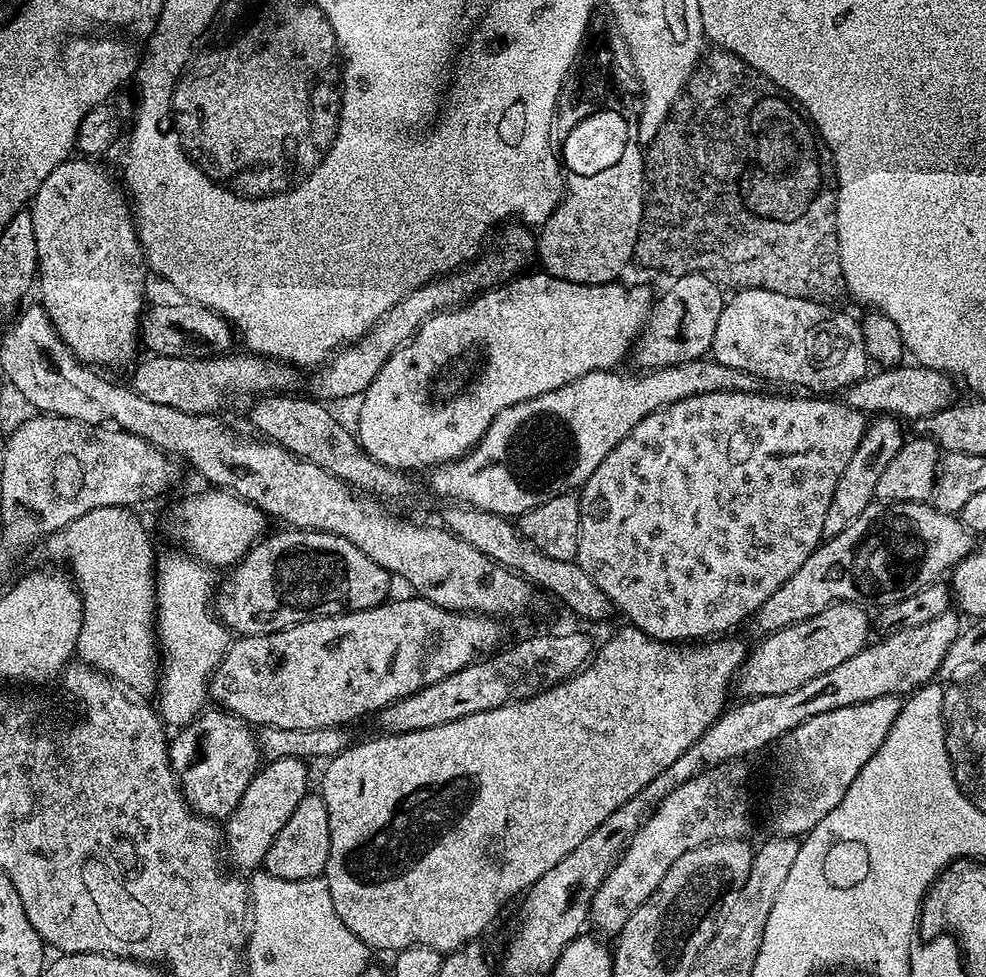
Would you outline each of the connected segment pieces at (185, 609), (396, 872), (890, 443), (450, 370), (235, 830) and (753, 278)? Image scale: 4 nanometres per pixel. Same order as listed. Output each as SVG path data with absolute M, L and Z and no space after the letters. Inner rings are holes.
M168 552L164 557L161 555L157 559L154 569L156 578L156 639L159 651L163 653L162 663L158 668L158 693L160 692L158 715L168 726L172 726L172 724L176 724L175 726L186 725L200 715L205 707L204 699L207 701L210 696L210 677L216 671L222 657L228 653L230 643L229 629L225 628L219 619L214 618L213 609L210 607L214 600L213 569L187 554L176 552Z
M623 626L604 645L595 649L594 655L579 672L574 673L571 678L564 680L561 684L556 684L552 688L548 688L545 692L539 692L536 696L531 696L525 700L515 700L506 706L498 706L494 710L482 710L478 714L466 714L466 718L454 718L454 722L446 722L442 726L430 726L426 730L414 730L413 732L398 732L395 734L379 734L373 740L364 740L361 742L353 742L350 747L342 754L332 757L323 765L324 777L320 780L320 788L318 795L326 802L326 814L330 818L330 854L328 861L322 873L323 879L328 882L330 890L330 898L334 902L334 910L338 910L338 918L342 918L342 922L346 922L348 929L354 933L363 944L367 944L369 949L376 948L392 948L391 950L399 950L401 948L412 948L415 944L422 946L430 946L434 950L438 950L441 954L455 952L457 948L463 948L465 944L470 944L481 939L480 935L487 930L492 924L492 919L499 914L504 908L504 903L511 896L519 897L528 891L532 884L538 882L540 878L548 870L558 865L562 858L566 858L568 854L576 846L581 845L586 838L593 834L598 826L610 818L612 814L624 803L629 802L640 790L648 783L652 782L658 774L662 774L668 766L674 765L678 758L685 754L686 750L700 738L708 730L721 715L723 715L726 705L729 703L728 691L733 691L734 681L737 679L740 668L743 667L746 659L746 647L740 640L728 640L732 638L712 638L707 642L669 642L667 640L656 640L652 636L648 636L642 630L631 626Z
M880 414L875 417L876 420L867 425L862 434L862 442L858 444L858 450L854 452L854 458L846 464L846 470L842 478L838 480L838 486L834 488L834 498L830 498L830 507L826 510L826 522L822 522L824 536L837 536L866 510L876 500L876 483L878 478L890 466L890 458L898 454L898 450L904 445L906 433L900 429L901 421L897 417L887 414Z
M537 270L529 276L517 275L507 282L501 282L479 294L471 297L458 308L450 308L442 312L435 312L424 325L422 325L407 344L403 344L378 370L378 378L370 382L370 386L359 397L360 413L356 416L354 433L366 455L376 460L385 468L408 470L408 468L425 468L431 470L442 464L450 464L453 460L468 453L473 446L482 439L490 422L502 410L514 406L518 402L526 402L530 398L538 398L538 394L550 394L550 390L558 390L558 386L566 386L584 374L591 372L606 372L617 367L616 364L623 356L631 353L640 333L648 322L648 314L652 311L654 292L648 288L628 288L624 282L611 284L579 284L570 282L566 278L551 276L548 272Z
M287 756L267 761L254 774L250 786L246 786L246 794L242 794L242 802L238 802L222 828L222 838L231 865L233 862L235 869L248 874L263 865L274 838L278 838L278 830L282 830L282 826L286 826L290 819L290 814L298 810L298 802L302 802L302 798L309 795L308 768L305 761L296 756Z
M751 66L744 68L748 92L732 92L732 96L736 96L736 100L732 100L732 96L716 92L716 84L712 84L712 88L700 88L700 76L696 76L700 70L702 68L686 70L684 79L688 85L674 102L674 118L667 117L651 144L647 145L644 213L636 239L635 259L641 260L648 268L669 272L672 278L700 272L703 276L712 277L721 286L729 284L732 290L774 290L774 294L786 294L790 298L813 300L829 306L835 305L835 300L845 299L846 289L836 229L836 166L832 163L832 151L821 141L820 133L812 124L808 130L802 130L802 134L794 134L794 142L778 142L780 138L776 134L776 118L784 118L782 112L790 112L792 124L798 124L798 116L802 115L804 109L789 95L784 100L774 96L779 86L766 79L761 72L755 72ZM760 96L764 96L764 112L768 112L768 124L764 124L764 128L748 128L748 132L744 132L744 128L732 128L732 104L752 104L752 100L760 100ZM756 132L764 132L764 136L771 132L772 140L752 140ZM762 158L770 158L774 162L774 168L778 170L776 176L780 180L794 180L794 176L804 174L804 170L814 170L814 192L798 216L778 218L752 206L752 180L748 184L752 170L764 168L762 174L772 172L770 166L762 166Z

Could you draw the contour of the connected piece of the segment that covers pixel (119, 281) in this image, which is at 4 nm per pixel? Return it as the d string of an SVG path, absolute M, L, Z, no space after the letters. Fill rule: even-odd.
M69 158L63 160L54 170L50 170L50 178L38 186L36 197L32 199L30 211L34 222L34 238L38 241L38 292L40 288L39 303L42 305L45 314L50 318L57 335L76 359L89 365L100 366L105 364L108 368L116 368L119 364L131 365L137 359L136 348L138 349L138 333L140 330L140 318L145 311L144 304L144 272L146 273L146 261L144 251L140 249L140 239L136 237L136 222L132 215L129 197L122 187L121 181L116 180L103 168L96 158Z

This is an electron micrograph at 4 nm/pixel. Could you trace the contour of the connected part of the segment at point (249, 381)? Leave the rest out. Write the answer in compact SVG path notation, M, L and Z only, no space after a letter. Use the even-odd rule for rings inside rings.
M240 350L237 356L232 355L221 354L207 360L149 355L148 360L141 359L131 369L130 387L142 398L150 402L162 402L162 406L170 406L174 410L216 414L221 411L220 403L227 396L256 398L261 394L280 394L292 390L296 384L298 372L293 365L274 360L270 356L249 354L244 350Z

